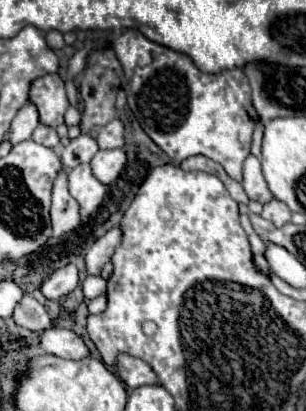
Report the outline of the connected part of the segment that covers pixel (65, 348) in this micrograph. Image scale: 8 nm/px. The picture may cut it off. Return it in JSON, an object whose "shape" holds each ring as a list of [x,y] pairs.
{"shape":[[[61,327],[45,329],[39,337],[39,347],[45,353],[51,353],[63,359],[79,359],[79,357],[87,357],[89,353],[87,345],[77,333],[69,329],[61,329]]]}

